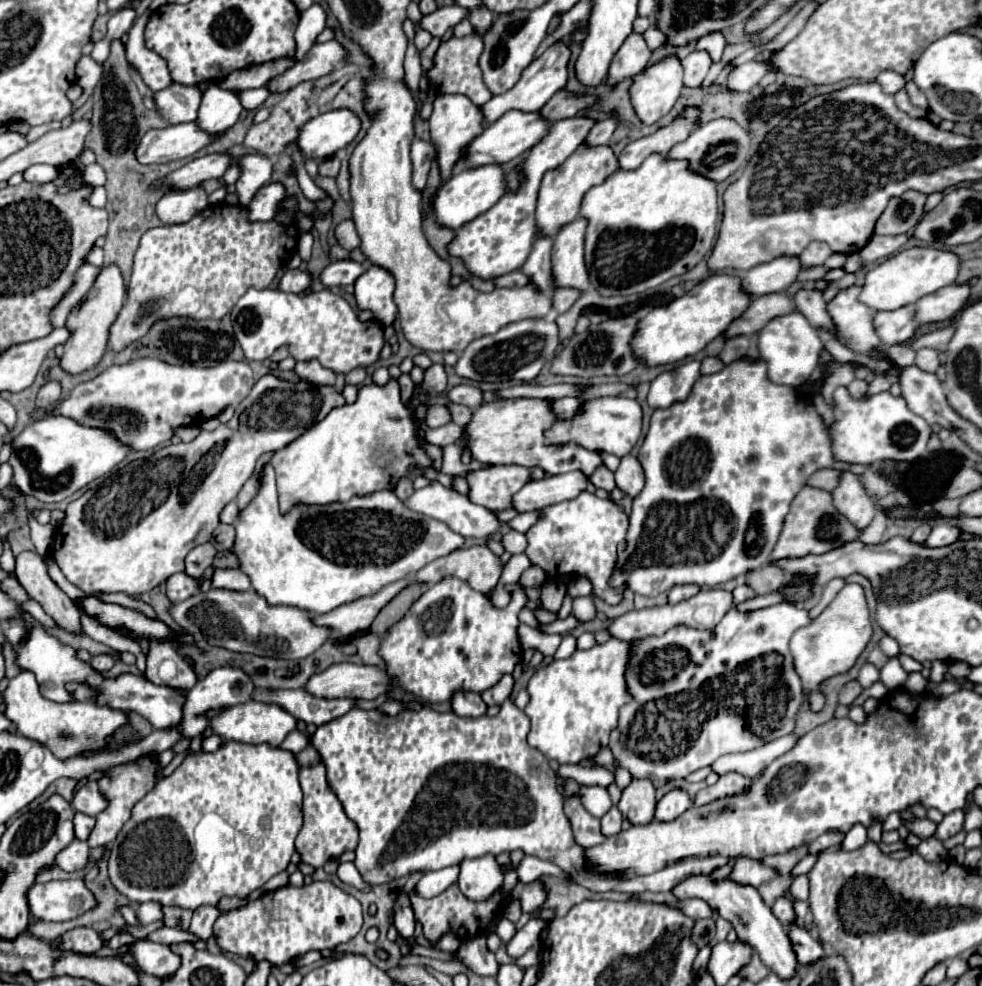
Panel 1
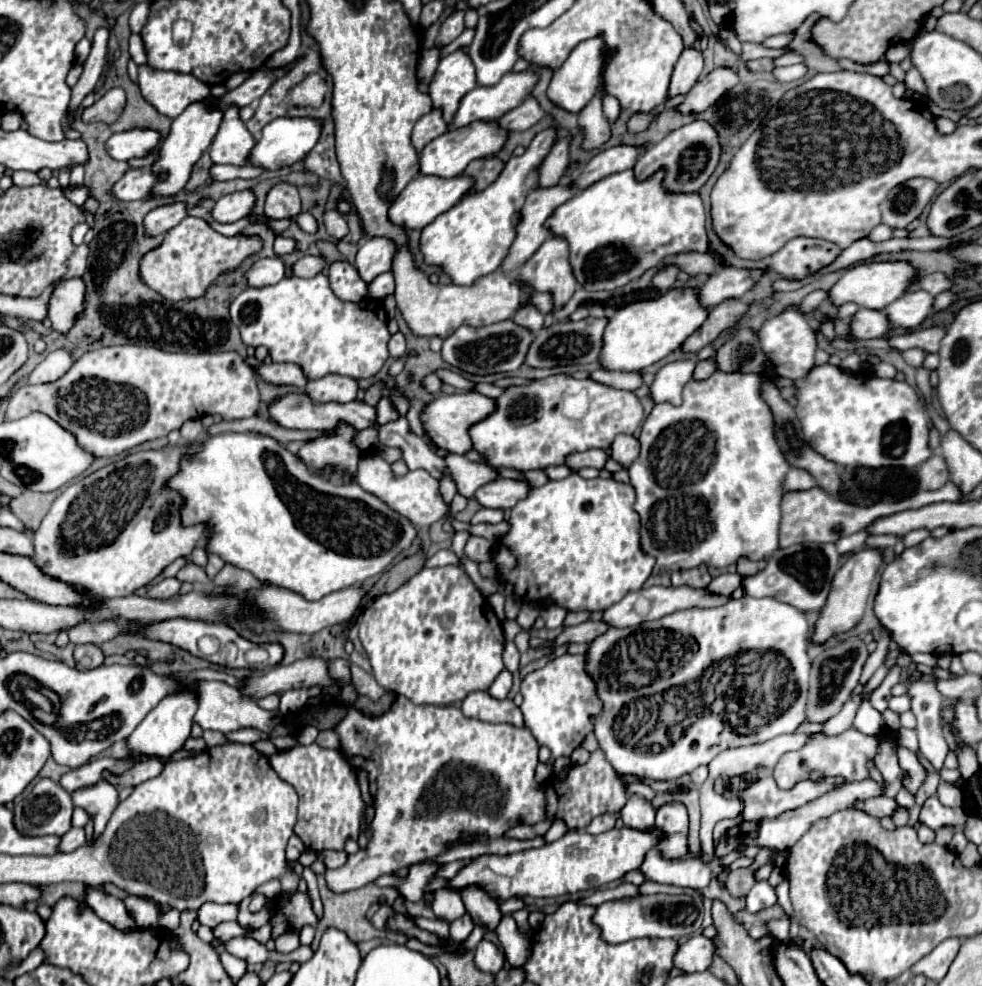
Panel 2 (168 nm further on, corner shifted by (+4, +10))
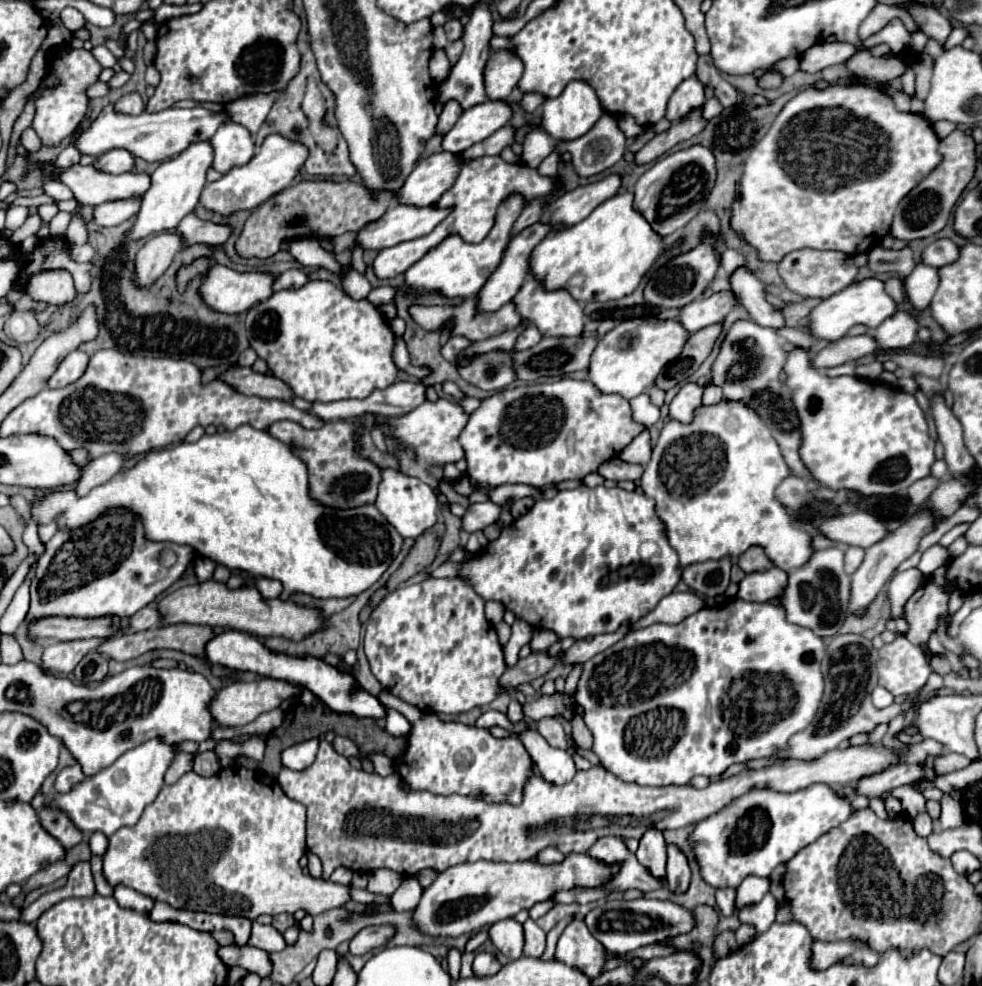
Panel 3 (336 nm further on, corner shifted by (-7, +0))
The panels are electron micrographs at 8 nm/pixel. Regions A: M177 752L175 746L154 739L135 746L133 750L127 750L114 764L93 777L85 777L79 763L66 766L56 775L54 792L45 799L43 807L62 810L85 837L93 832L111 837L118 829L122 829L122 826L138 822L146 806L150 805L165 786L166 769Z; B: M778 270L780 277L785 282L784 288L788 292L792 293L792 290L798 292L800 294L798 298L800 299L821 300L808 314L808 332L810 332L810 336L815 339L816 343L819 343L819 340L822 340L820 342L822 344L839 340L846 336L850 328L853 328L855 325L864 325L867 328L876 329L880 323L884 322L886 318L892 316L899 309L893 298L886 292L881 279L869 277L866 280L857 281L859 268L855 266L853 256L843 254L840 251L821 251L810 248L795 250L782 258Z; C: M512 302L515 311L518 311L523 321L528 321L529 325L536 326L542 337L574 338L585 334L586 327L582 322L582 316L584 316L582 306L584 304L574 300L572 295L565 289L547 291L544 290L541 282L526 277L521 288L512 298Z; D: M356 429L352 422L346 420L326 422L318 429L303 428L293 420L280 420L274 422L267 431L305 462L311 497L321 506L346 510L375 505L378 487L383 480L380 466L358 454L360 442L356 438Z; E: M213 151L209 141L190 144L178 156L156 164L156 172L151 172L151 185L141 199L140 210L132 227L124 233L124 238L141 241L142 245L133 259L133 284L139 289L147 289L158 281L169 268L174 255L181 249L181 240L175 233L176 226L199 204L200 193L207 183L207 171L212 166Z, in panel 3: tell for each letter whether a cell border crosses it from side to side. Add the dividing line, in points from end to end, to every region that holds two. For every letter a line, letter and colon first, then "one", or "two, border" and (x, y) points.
A: two, border (84, 776), (68, 790), (54, 792)
B: two, border (856, 281), (854, 280), (821, 301)
C: one
D: one
E: two, border (174, 231), (166, 230), (154, 233), (142, 242)

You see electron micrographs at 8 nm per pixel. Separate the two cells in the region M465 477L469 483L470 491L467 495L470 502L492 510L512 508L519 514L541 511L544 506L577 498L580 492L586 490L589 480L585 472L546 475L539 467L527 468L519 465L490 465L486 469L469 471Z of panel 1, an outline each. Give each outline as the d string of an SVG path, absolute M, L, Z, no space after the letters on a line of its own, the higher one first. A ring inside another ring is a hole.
M490 465L486 469L469 471L466 474L467 483L469 483L468 498L473 504L487 507L492 510L506 510L512 508L512 498L521 490L521 487L531 480L541 480L546 476L546 472L539 467L523 467L519 465Z
M576 471L531 480L513 496L512 509L519 514L541 511L544 506L577 498L580 492L586 490L588 480L585 472Z

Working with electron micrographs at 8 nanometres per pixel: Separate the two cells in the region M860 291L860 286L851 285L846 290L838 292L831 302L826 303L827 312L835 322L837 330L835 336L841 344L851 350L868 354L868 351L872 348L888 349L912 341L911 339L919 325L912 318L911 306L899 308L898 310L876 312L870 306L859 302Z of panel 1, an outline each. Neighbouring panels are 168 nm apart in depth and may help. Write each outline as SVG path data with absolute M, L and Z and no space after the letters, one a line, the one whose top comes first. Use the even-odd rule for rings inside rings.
M851 287L838 292L837 296L826 303L827 312L835 322L836 338L851 350L868 354L872 348L883 349L876 337L872 318L876 310L859 302L861 287Z
M907 306L892 311L876 312L872 318L876 337L880 340L883 349L912 341L919 325L912 318L912 307Z

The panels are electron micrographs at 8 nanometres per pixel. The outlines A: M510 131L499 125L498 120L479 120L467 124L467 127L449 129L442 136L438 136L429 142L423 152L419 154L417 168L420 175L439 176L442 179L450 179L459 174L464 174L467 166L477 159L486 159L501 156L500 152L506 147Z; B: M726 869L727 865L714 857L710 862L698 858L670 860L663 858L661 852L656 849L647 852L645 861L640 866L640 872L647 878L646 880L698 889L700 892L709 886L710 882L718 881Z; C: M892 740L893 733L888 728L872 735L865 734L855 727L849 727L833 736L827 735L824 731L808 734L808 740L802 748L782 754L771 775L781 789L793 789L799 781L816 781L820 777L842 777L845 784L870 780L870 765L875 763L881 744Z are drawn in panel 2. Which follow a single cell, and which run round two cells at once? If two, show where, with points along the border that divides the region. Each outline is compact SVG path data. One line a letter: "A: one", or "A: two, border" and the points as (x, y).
A: one
B: one
C: one

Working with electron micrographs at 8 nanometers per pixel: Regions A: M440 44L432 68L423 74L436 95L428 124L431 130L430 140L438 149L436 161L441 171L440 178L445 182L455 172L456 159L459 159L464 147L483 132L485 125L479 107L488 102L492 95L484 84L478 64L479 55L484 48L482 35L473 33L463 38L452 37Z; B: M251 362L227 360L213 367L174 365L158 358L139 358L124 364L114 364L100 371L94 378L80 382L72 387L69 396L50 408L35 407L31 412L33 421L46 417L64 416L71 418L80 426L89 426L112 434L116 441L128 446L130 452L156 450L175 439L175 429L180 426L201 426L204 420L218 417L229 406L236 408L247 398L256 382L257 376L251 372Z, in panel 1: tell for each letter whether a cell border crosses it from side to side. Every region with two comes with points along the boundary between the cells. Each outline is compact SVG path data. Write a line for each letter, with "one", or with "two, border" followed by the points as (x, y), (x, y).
A: two, border (436, 95), (438, 93), (464, 93), (478, 107)
B: one

